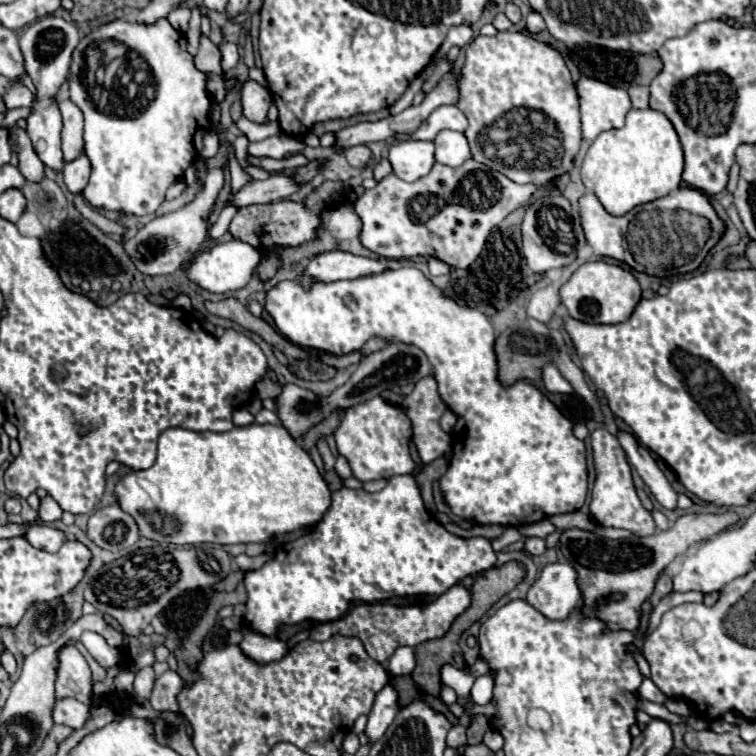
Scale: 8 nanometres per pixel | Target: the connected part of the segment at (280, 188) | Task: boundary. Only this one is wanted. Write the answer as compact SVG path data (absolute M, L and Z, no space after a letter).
M270 174L270 178L250 182L242 186L238 192L234 192L232 204L236 208L250 206L250 204L268 204L268 202L288 198L294 192L298 192L298 186L292 182L290 174Z

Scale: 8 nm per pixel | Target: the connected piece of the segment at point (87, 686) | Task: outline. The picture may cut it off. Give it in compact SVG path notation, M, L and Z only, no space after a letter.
M74 644L62 646L58 652L58 668L56 668L56 698L72 696L84 704L90 704L92 694L92 676L84 656L78 652Z

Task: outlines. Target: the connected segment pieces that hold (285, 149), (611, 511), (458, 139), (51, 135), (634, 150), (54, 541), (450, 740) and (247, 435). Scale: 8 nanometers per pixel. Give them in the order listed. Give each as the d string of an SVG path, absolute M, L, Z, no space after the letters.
M278 134L278 136L270 136L262 142L252 142L248 146L248 152L252 156L270 156L270 158L282 160L282 158L302 152L304 148L306 148L306 144L302 140L286 136L286 134Z
M596 428L594 432L590 432L590 440L592 440L592 460L596 466L596 480L594 480L592 494L590 494L590 512L592 512L594 520L600 526L626 528L626 530L636 532L638 536L652 534L656 530L656 524L654 524L650 512L644 510L644 506L638 500L634 480L632 480L632 470L630 470L630 464L626 460L626 454L624 454L618 438L612 436L604 428Z
M442 130L434 138L434 158L440 164L446 166L460 166L464 160L470 158L470 148L468 140L462 132L452 132L452 130Z
M56 16L40 18L38 22L30 24L24 34L20 36L20 50L24 56L24 70L32 78L36 86L36 96L32 104L32 114L26 118L26 132L32 140L32 146L38 158L52 170L60 172L64 168L64 160L60 156L60 132L62 132L62 116L58 108L56 94L64 80L68 78L68 64L72 52L80 40L78 28L72 22L66 22Z
M652 108L630 110L626 124L618 130L602 132L588 148L582 162L582 182L594 192L606 212L624 216L634 206L658 200L680 186L684 154L672 122Z
M40 524L28 526L24 532L24 538L34 548L40 548L46 552L56 552L56 548L60 548L60 544L64 542L64 534L60 530L50 528L50 526L40 526Z
M452 726L450 732L448 732L448 738L446 738L446 744L450 748L460 748L460 746L466 746L466 728L464 726Z
M252 422L248 426L234 426L228 432L208 432L208 430L206 432L192 432L192 430L186 430L186 428L168 428L168 430L164 430L160 434L160 440L158 440L156 462L150 468L146 468L146 470L130 470L128 474L124 474L116 482L114 496L118 500L118 506L136 520L140 536L144 536L144 538L150 538L150 540L156 540L156 542L178 544L178 546L184 546L184 544L202 544L202 542L210 542L210 544L263 543L266 544L266 551L269 555L272 555L276 550L272 542L272 536L286 534L286 532L298 530L302 526L312 526L312 524L320 522L322 516L324 516L324 512L328 510L328 504L330 504L330 490L328 490L322 474L314 466L310 454L304 452L296 444L296 440L292 440L292 436L288 436L288 432L284 432L284 428L272 426L272 424L260 426L256 422Z

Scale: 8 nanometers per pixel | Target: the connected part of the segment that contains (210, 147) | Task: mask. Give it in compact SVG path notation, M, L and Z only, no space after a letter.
M209 131L206 133L203 139L203 151L201 158L209 160L217 154L220 147L218 136L213 132Z

